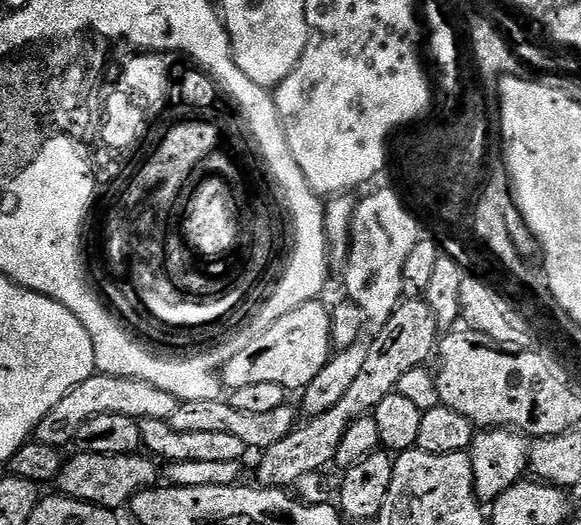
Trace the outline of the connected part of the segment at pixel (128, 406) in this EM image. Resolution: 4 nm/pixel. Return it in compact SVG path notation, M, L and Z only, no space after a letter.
M93 374L90 378L86 378L86 382L68 391L66 398L62 398L62 402L58 402L58 406L54 406L54 410L50 410L46 418L42 418L34 436L46 446L64 450L67 449L67 444L71 445L75 441L78 430L82 430L82 426L86 426L86 422L90 422L90 418L98 414L122 414L137 422L168 421L174 414L174 410L178 410L179 405L180 401L174 398L174 394L166 394L166 390L158 390L158 386L150 386L150 382L125 376Z

